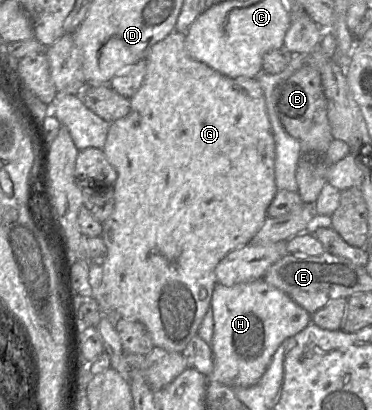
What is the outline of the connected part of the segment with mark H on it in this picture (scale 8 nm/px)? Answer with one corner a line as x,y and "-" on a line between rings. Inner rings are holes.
263,279
232,287
217,284
210,307
214,318
211,343
214,368
208,380
230,388
245,388
256,384
264,375
281,343
312,322
310,313

